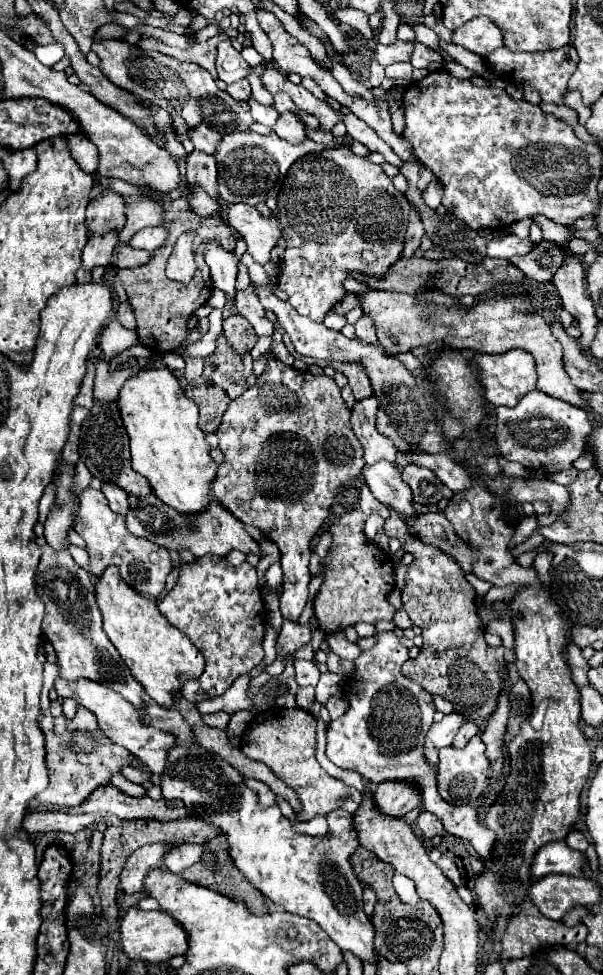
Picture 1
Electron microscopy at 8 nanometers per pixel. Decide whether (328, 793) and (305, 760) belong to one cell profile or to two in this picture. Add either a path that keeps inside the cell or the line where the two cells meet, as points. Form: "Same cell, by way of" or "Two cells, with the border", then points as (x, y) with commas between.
Same cell, by way of (312, 779)

